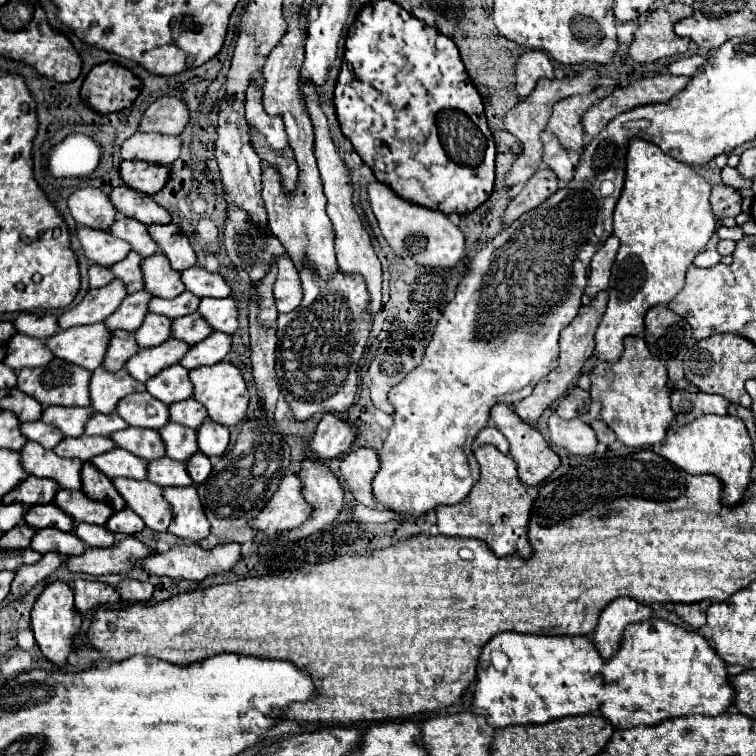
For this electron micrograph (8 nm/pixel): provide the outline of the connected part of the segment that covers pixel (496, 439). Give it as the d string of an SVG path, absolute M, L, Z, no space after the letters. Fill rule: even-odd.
M486 426L484 430L480 430L480 434L474 440L476 446L484 446L484 444L492 444L496 446L502 454L508 454L508 440L504 438L504 434L498 432L498 428L494 426Z

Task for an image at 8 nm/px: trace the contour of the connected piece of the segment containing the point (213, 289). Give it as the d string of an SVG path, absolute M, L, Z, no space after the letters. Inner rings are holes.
M192 266L182 272L182 282L186 290L194 292L196 296L212 296L212 298L226 298L230 296L230 286L220 274L212 274L202 266Z

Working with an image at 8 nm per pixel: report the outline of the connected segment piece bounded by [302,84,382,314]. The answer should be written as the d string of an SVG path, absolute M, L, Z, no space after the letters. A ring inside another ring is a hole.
M304 84L302 86L302 94L304 94L304 100L306 100L306 108L308 108L308 114L310 114L310 120L312 120L312 126L314 126L314 134L316 134L316 160L318 160L318 170L320 170L320 178L322 178L322 184L324 184L324 194L328 198L328 206L326 206L326 212L334 224L334 232L336 232L336 258L338 258L338 268L344 272L344 274L362 274L364 280L366 280L366 286L368 286L368 292L370 292L370 298L372 298L372 314L376 314L380 310L380 298L382 298L382 292L380 292L380 284L382 284L382 268L380 268L380 260L376 258L374 254L374 248L370 244L370 236L366 234L366 230L362 228L362 222L354 210L354 204L352 204L352 186L348 184L348 168L344 166L344 162L340 160L338 152L336 152L336 146L330 138L330 130L328 130L328 122L326 122L326 116L320 108L320 100L316 96L316 88L312 84Z

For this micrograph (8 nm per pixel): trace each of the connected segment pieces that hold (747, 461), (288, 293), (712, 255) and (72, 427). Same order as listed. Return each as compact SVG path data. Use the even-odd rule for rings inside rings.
M706 414L686 426L670 428L666 432L666 440L662 442L660 456L680 466L680 470L688 474L716 474L722 480L722 504L728 506L736 504L744 496L746 486L750 484L752 442L744 422L730 414Z
M286 254L276 260L276 266L278 278L274 284L274 298L278 312L292 312L302 302L302 284L298 278L298 270Z
M708 248L708 250L700 252L700 254L694 258L694 264L700 266L700 268L710 268L710 266L714 266L714 264L718 264L718 262L720 262L720 254L718 254L716 248Z
M48 406L42 414L42 422L54 424L64 432L64 436L80 436L84 434L84 424L88 416L94 414L94 408L64 408L64 406Z

